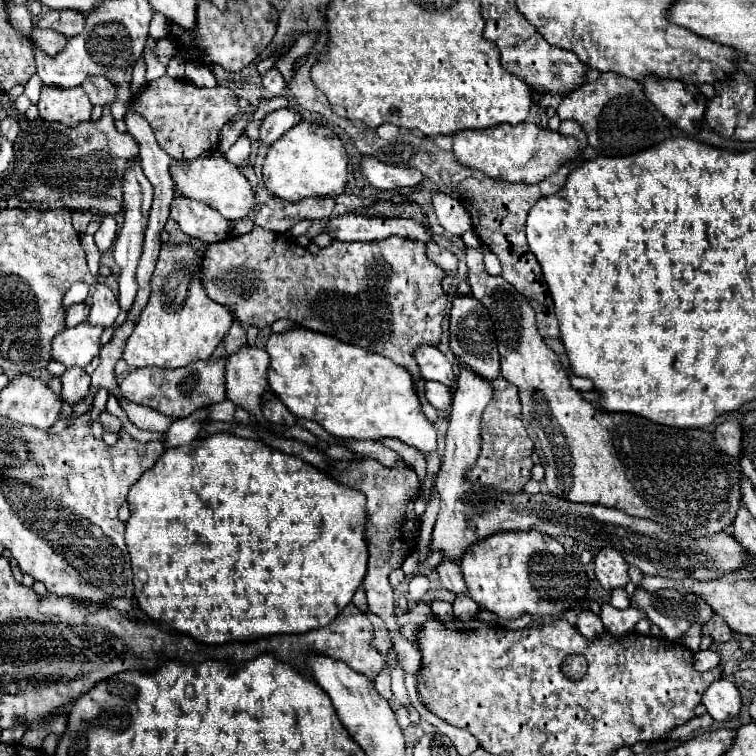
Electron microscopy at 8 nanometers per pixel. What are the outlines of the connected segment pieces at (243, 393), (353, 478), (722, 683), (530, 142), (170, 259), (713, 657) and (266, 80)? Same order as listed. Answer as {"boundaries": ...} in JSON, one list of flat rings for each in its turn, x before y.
{"boundaries":[[[249,343,235,351,233,355,229,355,225,365,227,399,253,413,257,419,261,419,259,399,269,389,267,367,269,367,267,351]],[[365,457,365,459,357,459,357,461,335,461,331,475,339,483,353,487,357,491,363,491,367,495,365,513,369,519,369,525,367,525,369,567,367,567,367,577,363,579,363,589,367,593,369,611,379,615,383,619,383,623,387,625,393,649,397,653,397,659,399,659,399,665,403,667,403,671,417,673,419,665,421,665,421,651,413,641,407,641,401,635,401,625,397,623,397,617,395,617,395,591,387,589,387,575,405,561,405,557,415,547,415,541,419,537,421,523,413,513,413,503,419,497,417,473,405,463,399,463,397,467,387,469,379,461]],[[717,679,707,687,707,693,703,693,701,703,707,707,709,715,715,721,725,721,739,713,741,695,729,679]],[[535,123,521,125,495,125,487,129,465,129,453,135,453,153,459,163,483,171,485,175,511,183,539,183,555,173,563,163,579,155,579,143,575,137,561,135]],[[189,243,161,245,157,269,151,279,149,303,143,309,123,353,129,367,185,367,193,361,207,359,221,343,231,327,233,313,207,297,199,279,201,265,201,249]],[[711,649,695,653,695,669,697,669,697,671,715,669,715,667,719,667,719,663,721,663,721,653,715,653,715,651,711,651]],[[273,67,271,71,267,71,263,77,263,87,267,89,267,93,279,97,285,93,285,81,283,81,283,75]]]}

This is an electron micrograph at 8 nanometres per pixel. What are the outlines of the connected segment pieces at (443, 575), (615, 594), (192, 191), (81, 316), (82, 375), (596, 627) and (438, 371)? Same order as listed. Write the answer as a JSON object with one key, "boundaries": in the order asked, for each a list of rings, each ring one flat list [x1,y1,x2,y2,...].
{"boundaries":[[[439,563,437,565,437,573,439,573,439,579,441,579,441,585,449,591,455,591,455,593,465,593,465,583,463,583,463,577,461,577,461,569,459,569,459,563]],[[619,587,619,591,611,591,611,601,609,601,613,607,617,609,627,609,629,607,629,595,625,589]],[[207,153,193,161,175,161,171,165,171,179,175,183,175,191,181,197,203,201,209,207,215,207,215,211,219,211,225,219,241,219,255,205,255,195,249,181,219,153]],[[73,303,69,309,67,309,67,327,75,327,79,323,83,323,89,315,89,305,87,303]],[[69,367,69,369,65,369,65,373,61,375,61,383,63,383,61,397,63,397,69,405,75,405,77,401,81,401,81,399,89,393,91,377,89,377,87,371,81,369,81,367]],[[583,609,579,613,579,619,577,619,577,629,581,635,585,635,587,639,595,639,599,635,603,635,605,627,603,627,603,621,597,613,593,613,591,609]],[[419,347,415,351,415,361,421,369,423,379,431,379,431,381,439,381,443,385,451,385,455,375,453,375,453,365,447,361,447,357,437,349,437,347]]]}

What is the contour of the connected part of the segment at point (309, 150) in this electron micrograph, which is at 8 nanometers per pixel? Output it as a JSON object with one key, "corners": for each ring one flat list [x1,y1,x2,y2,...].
{"corners":[[301,121,269,147,263,163,263,181,269,193,283,201,301,201,307,197,337,197,347,185,345,147,329,127]]}

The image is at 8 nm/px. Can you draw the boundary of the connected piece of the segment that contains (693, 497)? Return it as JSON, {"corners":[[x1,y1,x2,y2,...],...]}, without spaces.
{"corners":[[467,249,467,267,473,297,485,305,495,327,501,355,501,377,519,389,523,421,531,441,535,443,535,451,541,457,541,465,545,467,545,481,553,495,567,501,599,503,605,507,623,509,633,517,653,519,677,533,687,533,691,537,721,533,727,525,733,523,741,499,739,461,723,453,711,433,701,429,663,427,635,413,601,411,593,403,585,401,581,391,571,387,559,357,537,333,535,311,527,299,523,299,523,295,519,295,519,291,515,291,503,277,493,277,485,271,483,253,479,249]]}

